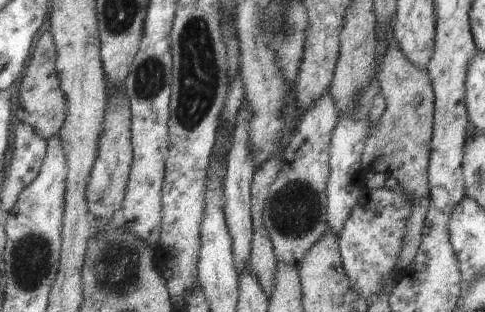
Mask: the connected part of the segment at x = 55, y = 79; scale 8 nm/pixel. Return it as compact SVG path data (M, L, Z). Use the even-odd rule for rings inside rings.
M46 30L40 36L36 45L30 64L27 67L26 76L21 82L20 94L17 100L17 118L20 122L33 127L40 137L48 140L62 132L67 122L68 100L57 68L59 51L54 36Z

